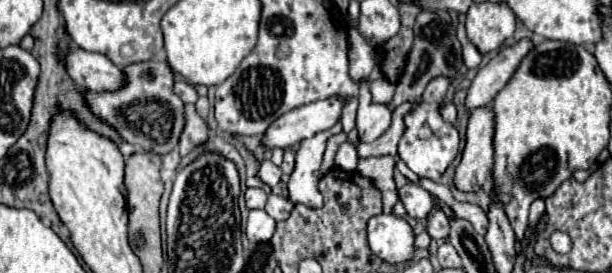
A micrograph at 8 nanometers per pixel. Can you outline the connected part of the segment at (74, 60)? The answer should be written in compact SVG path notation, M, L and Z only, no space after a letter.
M78 47L66 51L66 71L82 87L92 93L118 91L126 83L124 69L114 65L106 55L90 53Z

